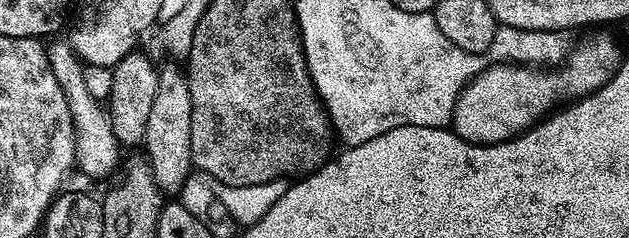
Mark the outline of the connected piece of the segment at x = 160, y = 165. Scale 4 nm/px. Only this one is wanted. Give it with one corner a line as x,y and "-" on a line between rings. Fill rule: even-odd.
182,63
158,65
157,95
149,109
149,122
145,125
142,147
151,163
153,176
164,194
182,193
183,184
192,175
189,134
193,130
193,98
189,94
189,82

